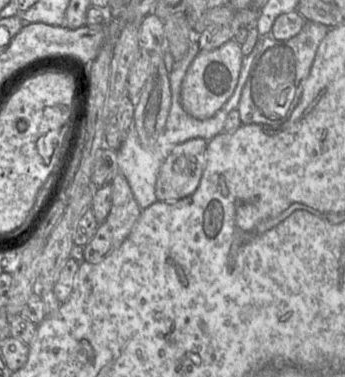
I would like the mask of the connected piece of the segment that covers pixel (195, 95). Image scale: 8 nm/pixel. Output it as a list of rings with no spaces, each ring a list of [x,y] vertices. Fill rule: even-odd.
[[[229,40],[214,50],[200,50],[181,84],[180,103],[185,112],[199,120],[214,116],[234,93],[243,57],[241,46],[234,40]]]

